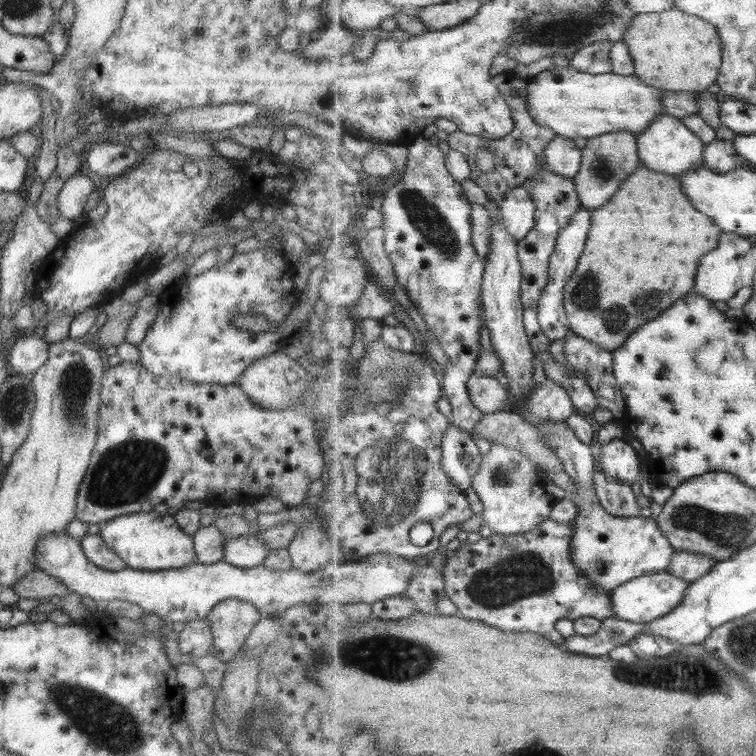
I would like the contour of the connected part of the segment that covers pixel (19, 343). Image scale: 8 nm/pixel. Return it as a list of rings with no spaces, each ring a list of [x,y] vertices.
[[[31,333],[18,334],[10,344],[7,362],[17,374],[28,374],[29,377],[47,359],[48,346],[43,338],[34,337]]]

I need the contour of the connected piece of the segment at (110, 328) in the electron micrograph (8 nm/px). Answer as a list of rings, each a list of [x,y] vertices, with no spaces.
[[[113,295],[111,301],[101,306],[100,309],[105,312],[107,322],[103,327],[92,330],[87,341],[99,350],[117,347],[124,341],[128,322],[133,318],[137,304],[127,304],[121,301],[119,295]]]

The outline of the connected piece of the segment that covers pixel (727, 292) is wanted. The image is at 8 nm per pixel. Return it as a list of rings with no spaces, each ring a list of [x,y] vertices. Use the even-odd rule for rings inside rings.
[[[723,231],[719,235],[719,244],[711,252],[699,259],[699,274],[696,276],[696,283],[693,293],[702,295],[713,302],[727,302],[738,295],[738,291],[743,289],[743,280],[739,278],[739,258],[745,256],[753,248],[754,242],[749,237]]]

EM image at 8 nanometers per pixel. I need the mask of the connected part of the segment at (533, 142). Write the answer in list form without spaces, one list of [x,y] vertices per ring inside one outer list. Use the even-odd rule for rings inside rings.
[[[509,70],[495,75],[493,81],[512,108],[514,131],[505,138],[493,140],[478,138],[458,128],[448,135],[447,142],[450,149],[462,152],[468,158],[471,165],[470,179],[481,187],[489,198],[500,202],[506,197],[507,192],[517,187],[527,186],[539,174],[542,169],[542,154],[556,134],[554,130],[537,124],[529,115],[526,99],[529,79],[519,78],[513,70]],[[481,148],[486,148],[495,154],[495,168],[491,172],[486,173],[478,166],[478,154]]]

